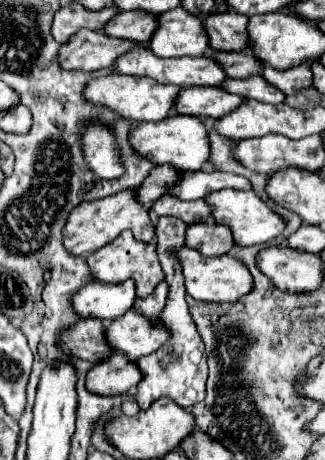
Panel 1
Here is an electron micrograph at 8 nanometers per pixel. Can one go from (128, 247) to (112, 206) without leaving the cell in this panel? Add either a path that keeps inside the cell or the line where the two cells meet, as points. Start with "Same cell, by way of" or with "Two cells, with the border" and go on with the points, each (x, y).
Two cells, with the border (87, 255), (97, 252), (106, 244), (113, 242), (124, 230), (132, 231), (134, 238), (140, 242), (154, 242)

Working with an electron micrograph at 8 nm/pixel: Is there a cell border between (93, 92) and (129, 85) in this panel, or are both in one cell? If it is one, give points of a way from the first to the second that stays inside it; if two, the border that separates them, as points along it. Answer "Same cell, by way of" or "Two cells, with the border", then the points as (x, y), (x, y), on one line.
Same cell, by way of (128, 90)

